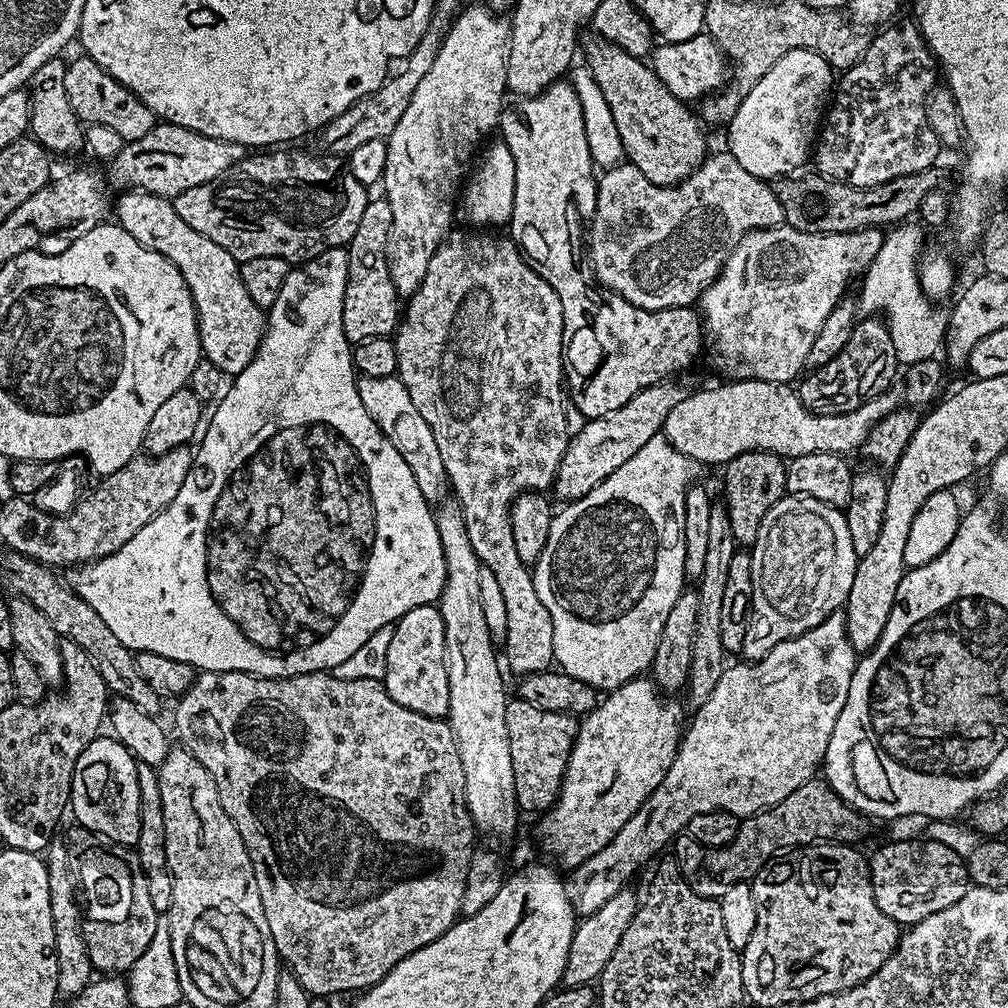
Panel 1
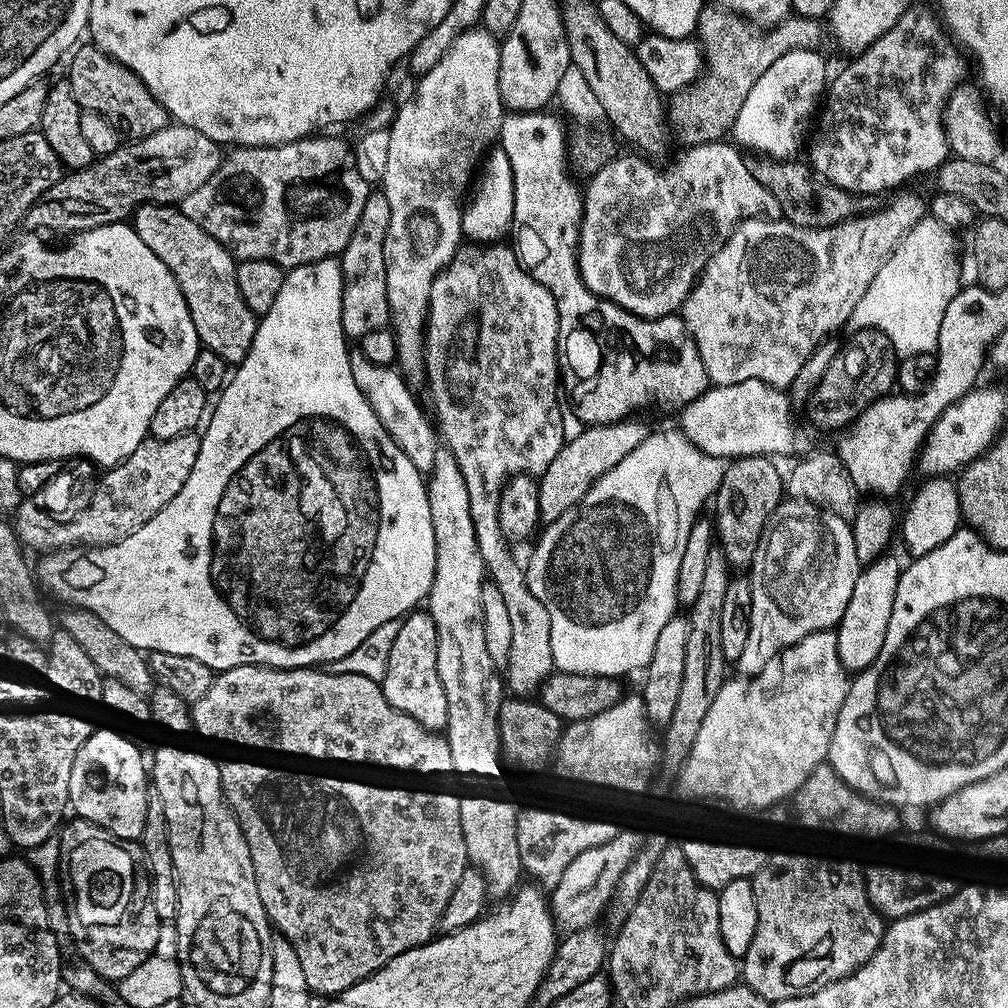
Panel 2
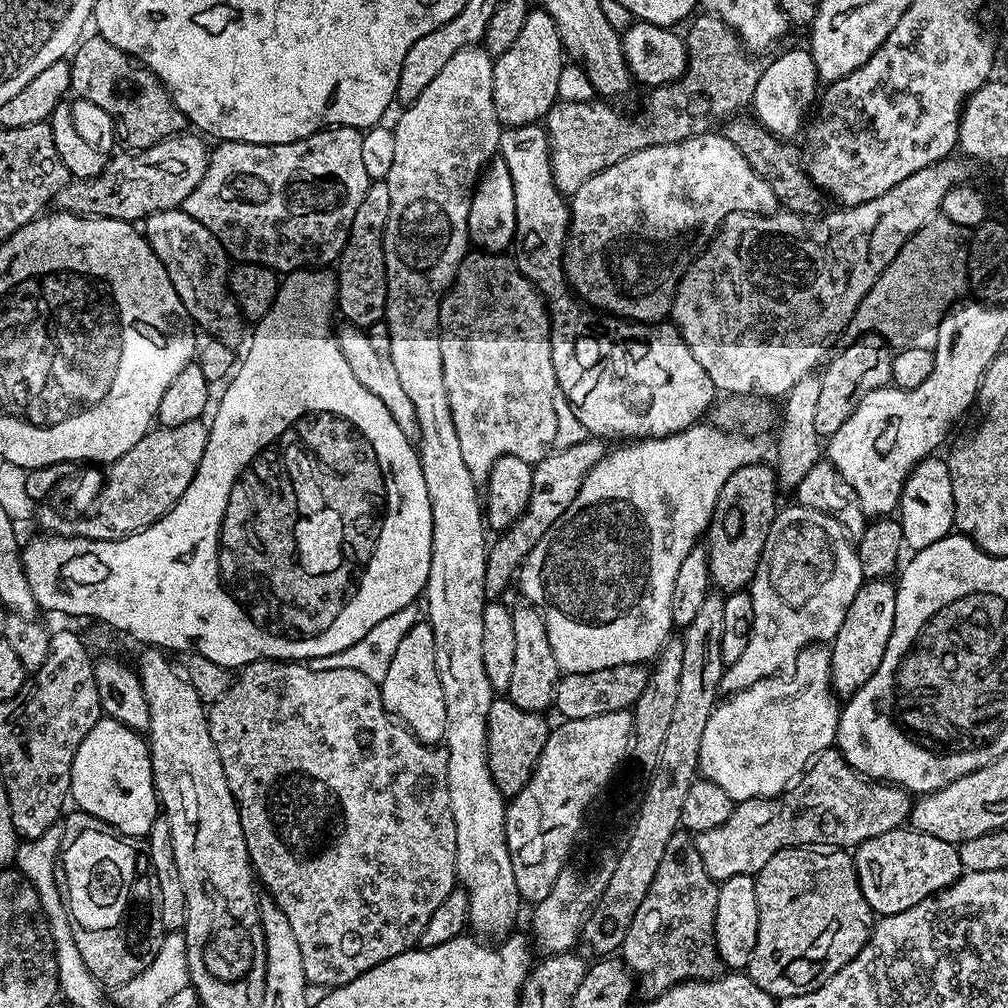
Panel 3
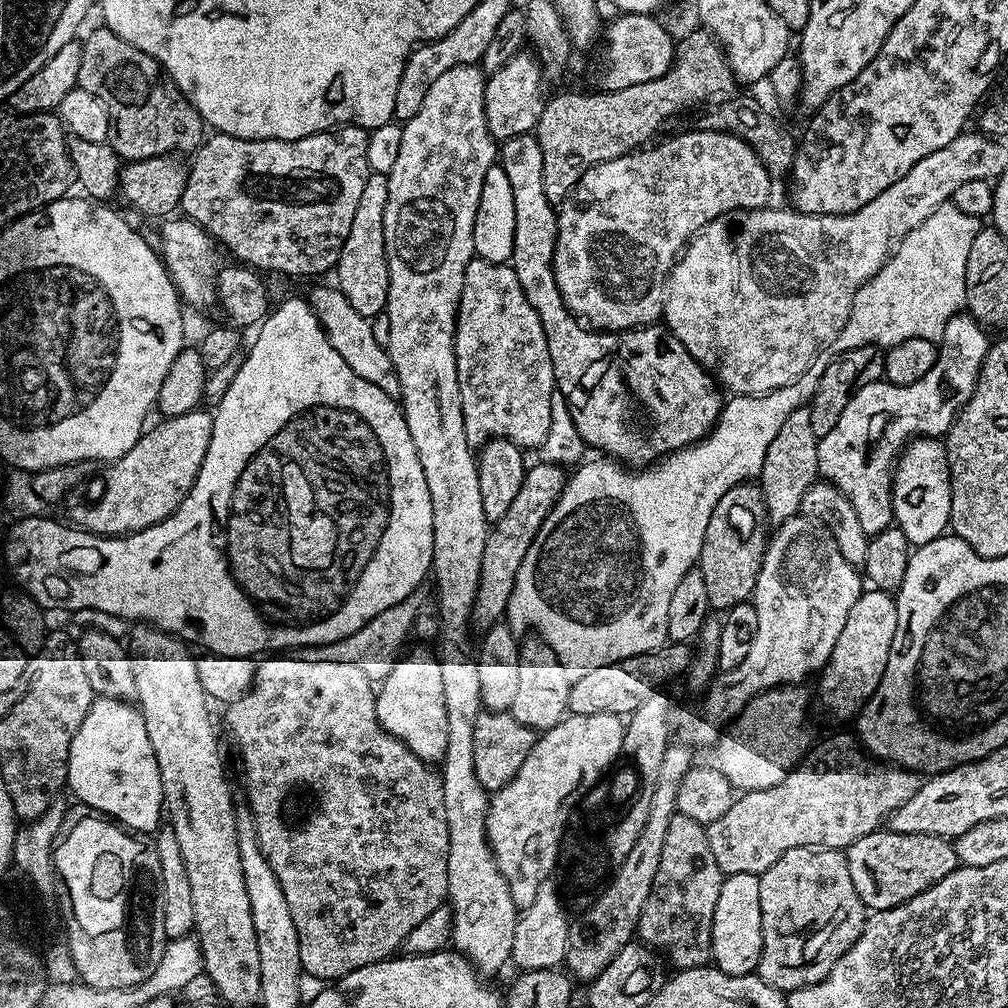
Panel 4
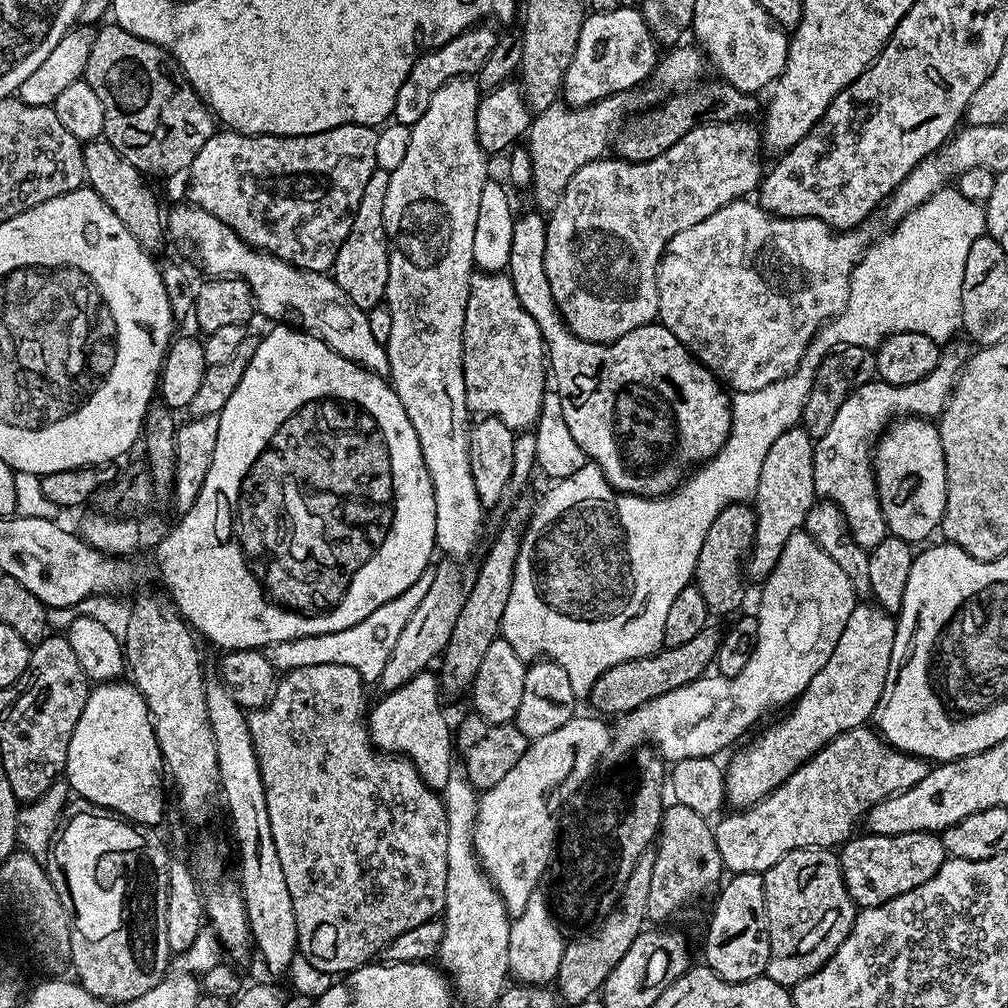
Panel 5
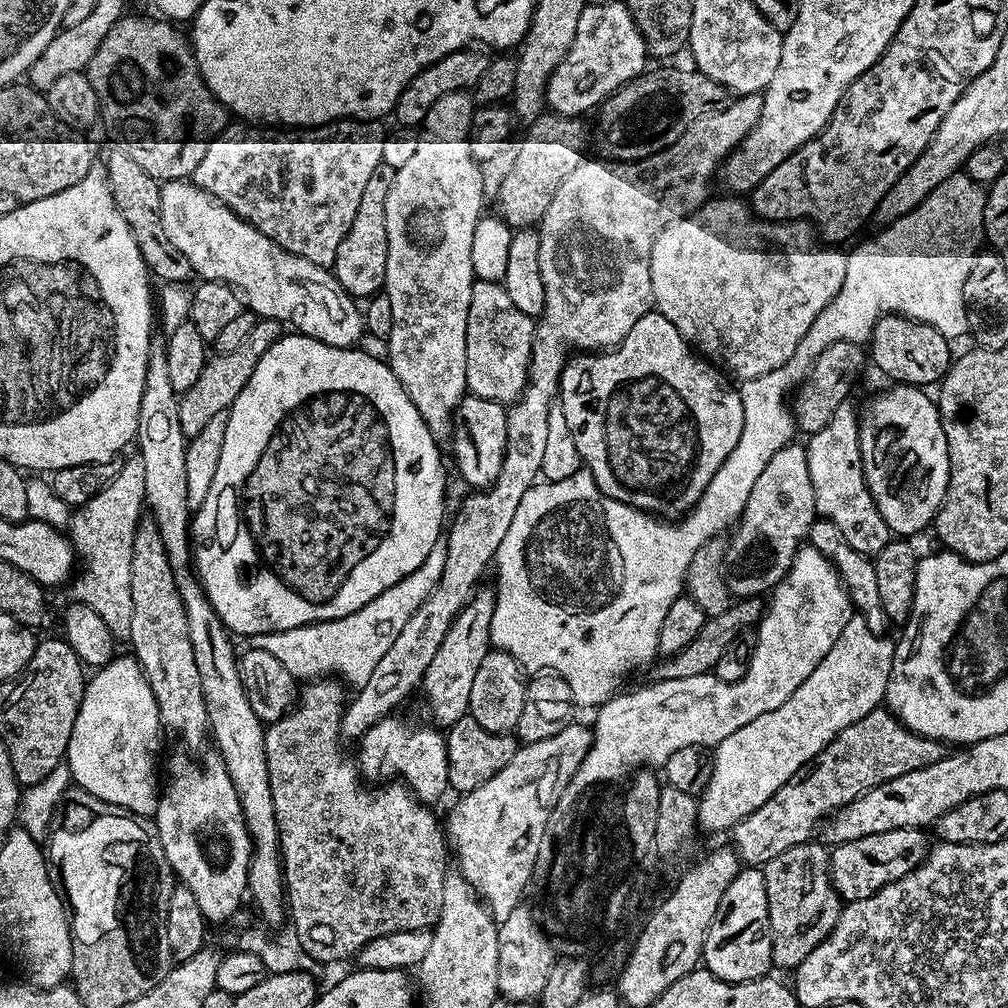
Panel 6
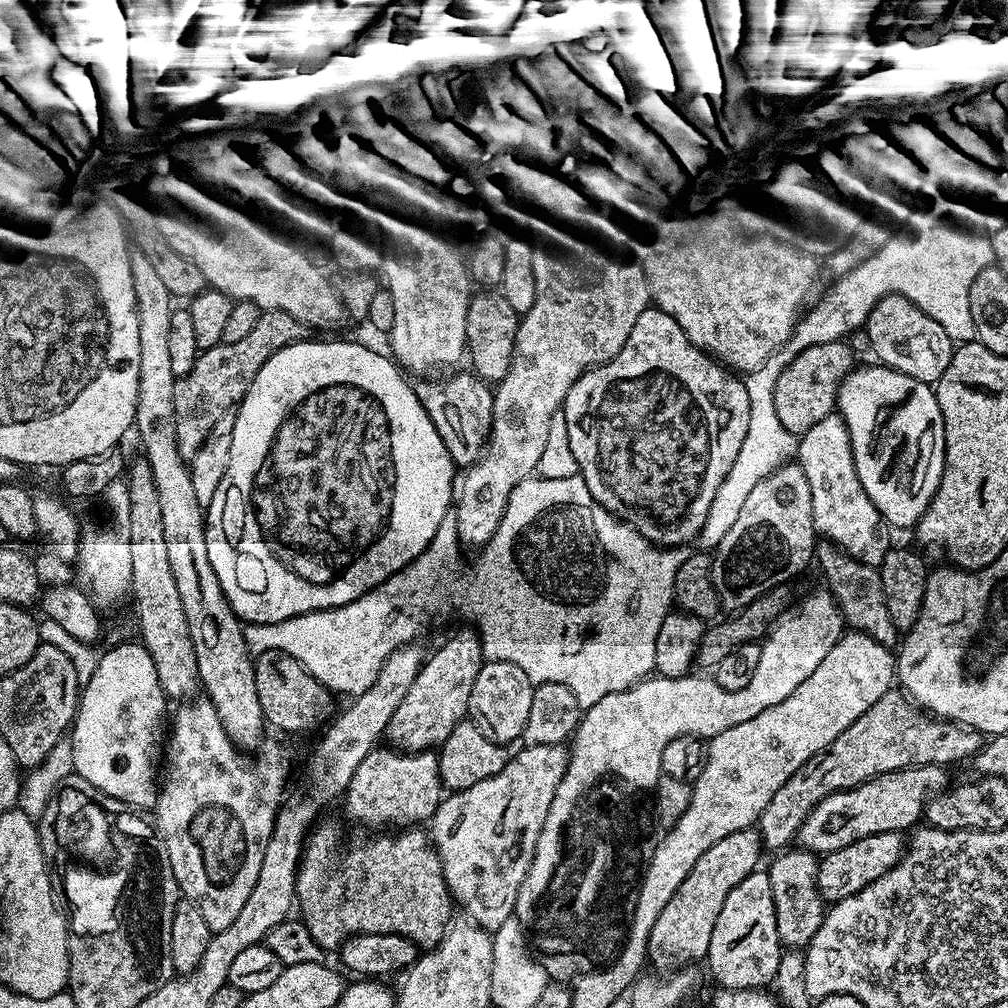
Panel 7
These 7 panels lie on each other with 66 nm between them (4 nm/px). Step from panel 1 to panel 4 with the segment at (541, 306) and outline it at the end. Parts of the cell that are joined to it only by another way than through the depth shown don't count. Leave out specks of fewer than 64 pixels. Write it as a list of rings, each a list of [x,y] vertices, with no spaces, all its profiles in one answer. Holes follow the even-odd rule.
[[[479,258],[470,261],[464,275],[460,311],[456,313],[456,369],[469,444],[480,446],[489,438],[503,438],[521,450],[536,450],[546,442],[554,391],[552,364],[544,364],[547,345],[540,315],[530,306],[511,263],[495,264]],[[543,639],[523,641],[520,644],[520,669],[518,670],[518,694],[514,694],[511,713],[533,732],[543,734],[554,726],[565,723],[569,715],[568,699],[572,689],[573,673],[568,672],[563,660]]]

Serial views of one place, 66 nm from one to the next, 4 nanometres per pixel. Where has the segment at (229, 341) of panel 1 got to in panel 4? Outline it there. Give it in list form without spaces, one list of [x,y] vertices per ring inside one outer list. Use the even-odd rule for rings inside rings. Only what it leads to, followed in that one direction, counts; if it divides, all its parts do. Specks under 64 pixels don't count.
[[[168,218],[160,228],[160,244],[158,252],[168,269],[168,277],[180,293],[181,301],[192,308],[208,308],[217,303],[216,277],[222,267],[220,256],[216,253],[217,241],[209,236],[202,226],[187,218]]]

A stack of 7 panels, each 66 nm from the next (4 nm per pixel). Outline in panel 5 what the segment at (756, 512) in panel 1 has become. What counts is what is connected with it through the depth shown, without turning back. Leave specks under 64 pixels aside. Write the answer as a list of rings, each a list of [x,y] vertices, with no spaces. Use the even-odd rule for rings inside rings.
[[[737,502],[734,504],[728,504],[725,508],[718,514],[718,518],[714,518],[714,522],[710,526],[710,530],[706,530],[706,538],[702,542],[702,546],[700,547],[700,553],[698,554],[698,558],[696,559],[696,571],[694,573],[694,586],[699,590],[702,594],[702,598],[706,602],[706,606],[708,607],[709,613],[715,614],[716,612],[720,616],[724,616],[727,612],[732,612],[736,607],[739,606],[740,603],[744,600],[744,580],[740,577],[740,568],[742,572],[742,565],[745,563],[746,554],[751,553],[752,545],[756,539],[756,514],[755,511],[747,503]]]

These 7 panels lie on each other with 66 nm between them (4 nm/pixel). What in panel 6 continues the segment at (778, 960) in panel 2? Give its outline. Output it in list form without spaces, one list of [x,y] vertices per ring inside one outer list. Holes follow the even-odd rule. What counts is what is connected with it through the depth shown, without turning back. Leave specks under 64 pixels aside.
[[[811,840],[784,850],[764,864],[762,871],[767,888],[773,965],[794,970],[814,946],[831,935],[843,912],[844,902],[832,886],[830,854],[823,843]]]

